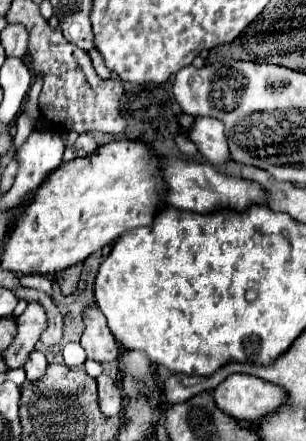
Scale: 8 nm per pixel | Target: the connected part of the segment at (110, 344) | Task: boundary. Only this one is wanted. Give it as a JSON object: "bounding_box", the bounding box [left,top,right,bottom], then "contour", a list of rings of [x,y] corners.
{"bounding_box":[81,306,119,364],"contour":[[[95,306],[85,310],[85,332],[81,336],[81,346],[87,352],[87,360],[101,364],[119,360],[119,344],[107,328],[105,316]]]}

